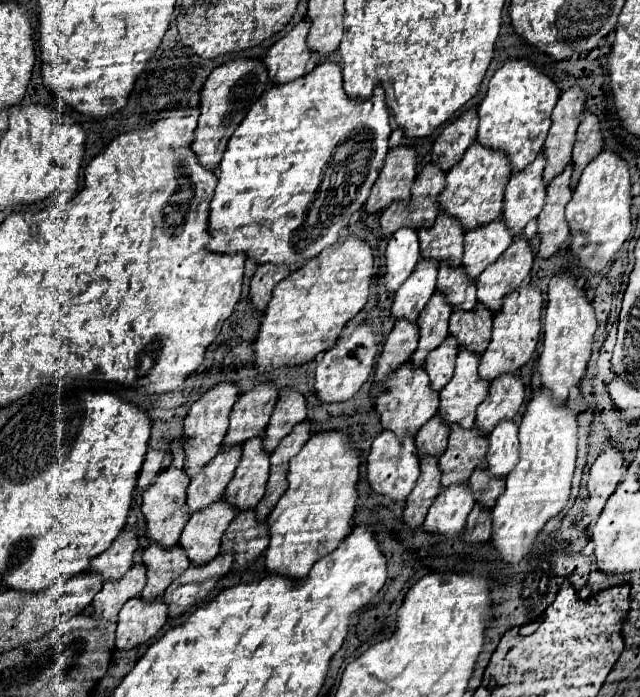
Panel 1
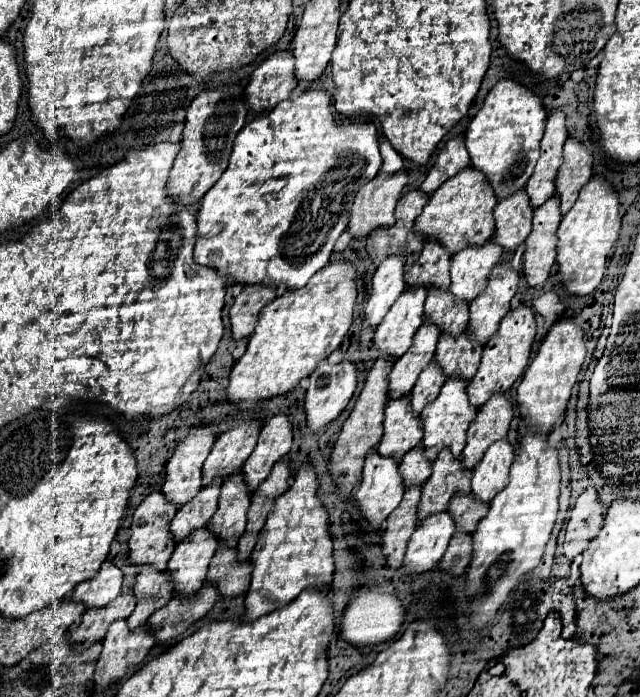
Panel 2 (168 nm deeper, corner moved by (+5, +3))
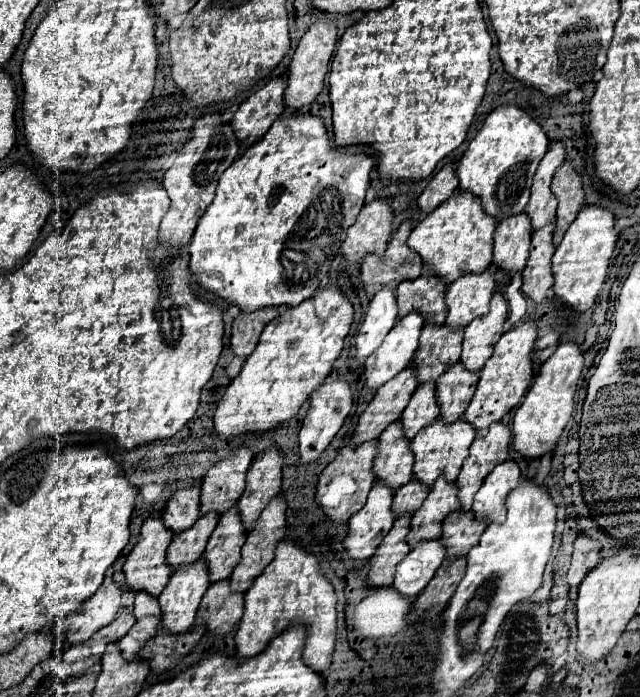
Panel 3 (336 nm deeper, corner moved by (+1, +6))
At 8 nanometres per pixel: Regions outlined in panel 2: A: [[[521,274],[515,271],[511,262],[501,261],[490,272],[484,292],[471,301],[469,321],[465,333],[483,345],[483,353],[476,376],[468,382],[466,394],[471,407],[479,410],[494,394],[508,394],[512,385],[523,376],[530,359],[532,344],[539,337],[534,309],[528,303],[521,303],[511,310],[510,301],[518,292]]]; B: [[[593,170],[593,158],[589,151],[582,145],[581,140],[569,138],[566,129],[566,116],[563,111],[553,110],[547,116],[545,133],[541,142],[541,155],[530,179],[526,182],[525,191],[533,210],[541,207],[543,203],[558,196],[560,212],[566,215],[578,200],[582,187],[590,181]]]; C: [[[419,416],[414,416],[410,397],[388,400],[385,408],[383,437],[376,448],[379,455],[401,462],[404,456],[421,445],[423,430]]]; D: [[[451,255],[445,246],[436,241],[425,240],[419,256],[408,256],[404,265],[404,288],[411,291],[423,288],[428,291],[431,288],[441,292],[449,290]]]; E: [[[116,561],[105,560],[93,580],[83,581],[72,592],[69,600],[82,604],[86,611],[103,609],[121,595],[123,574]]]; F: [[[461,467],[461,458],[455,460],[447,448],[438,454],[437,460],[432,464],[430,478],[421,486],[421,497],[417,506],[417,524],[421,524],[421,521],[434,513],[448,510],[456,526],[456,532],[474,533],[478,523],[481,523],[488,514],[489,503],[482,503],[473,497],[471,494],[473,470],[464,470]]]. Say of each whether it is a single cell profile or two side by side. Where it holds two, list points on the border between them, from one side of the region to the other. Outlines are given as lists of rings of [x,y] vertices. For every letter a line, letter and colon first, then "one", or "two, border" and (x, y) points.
A: two, border (510, 309), (501, 319), (497, 330), (485, 343), (485, 346)
B: two, border (568, 137), (563, 144), (561, 164), (553, 179), (555, 195)
C: one
D: one
E: one
F: two, border (470, 494), (458, 492), (448, 502), (448, 509)

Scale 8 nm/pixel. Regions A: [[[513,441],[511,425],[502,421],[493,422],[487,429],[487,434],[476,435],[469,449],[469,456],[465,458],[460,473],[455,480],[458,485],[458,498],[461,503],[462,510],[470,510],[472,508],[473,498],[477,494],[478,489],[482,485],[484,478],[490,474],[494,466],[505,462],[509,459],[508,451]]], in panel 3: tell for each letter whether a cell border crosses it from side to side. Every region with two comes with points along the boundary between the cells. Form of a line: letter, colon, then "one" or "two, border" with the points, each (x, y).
A: one

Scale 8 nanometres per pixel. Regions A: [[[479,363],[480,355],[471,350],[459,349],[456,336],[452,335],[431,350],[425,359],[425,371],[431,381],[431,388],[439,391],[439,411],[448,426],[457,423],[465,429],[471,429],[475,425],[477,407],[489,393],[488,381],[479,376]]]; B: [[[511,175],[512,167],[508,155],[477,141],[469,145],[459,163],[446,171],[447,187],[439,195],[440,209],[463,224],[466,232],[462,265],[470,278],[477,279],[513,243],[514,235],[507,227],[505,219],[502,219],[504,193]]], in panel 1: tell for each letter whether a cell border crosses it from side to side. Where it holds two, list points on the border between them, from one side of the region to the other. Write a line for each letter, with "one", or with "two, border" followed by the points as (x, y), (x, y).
A: two, border (460, 349), (455, 356), (452, 375), (440, 391)
B: two, border (501, 217), (491, 219), (481, 225), (465, 230)

